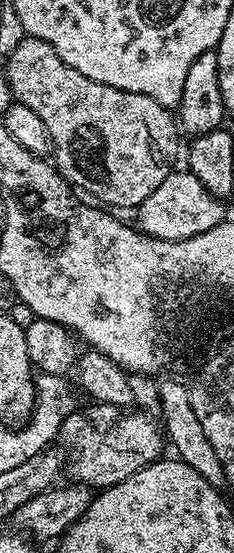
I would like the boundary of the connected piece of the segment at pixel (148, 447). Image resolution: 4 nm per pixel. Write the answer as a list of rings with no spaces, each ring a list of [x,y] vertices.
[[[92,402],[87,405],[77,407],[62,423],[60,440],[64,445],[71,481],[88,485],[94,490],[111,488],[161,457],[164,434],[151,415],[140,410],[126,411],[107,403]]]

